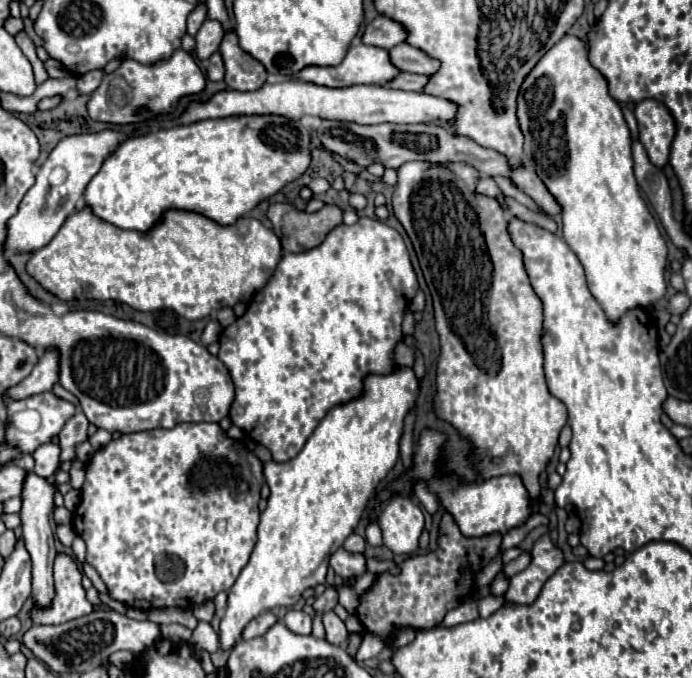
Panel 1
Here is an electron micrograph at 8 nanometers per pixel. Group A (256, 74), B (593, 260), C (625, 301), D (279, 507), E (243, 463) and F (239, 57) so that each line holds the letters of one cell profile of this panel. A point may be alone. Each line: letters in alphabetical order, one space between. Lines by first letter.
A F
B C
D
E

